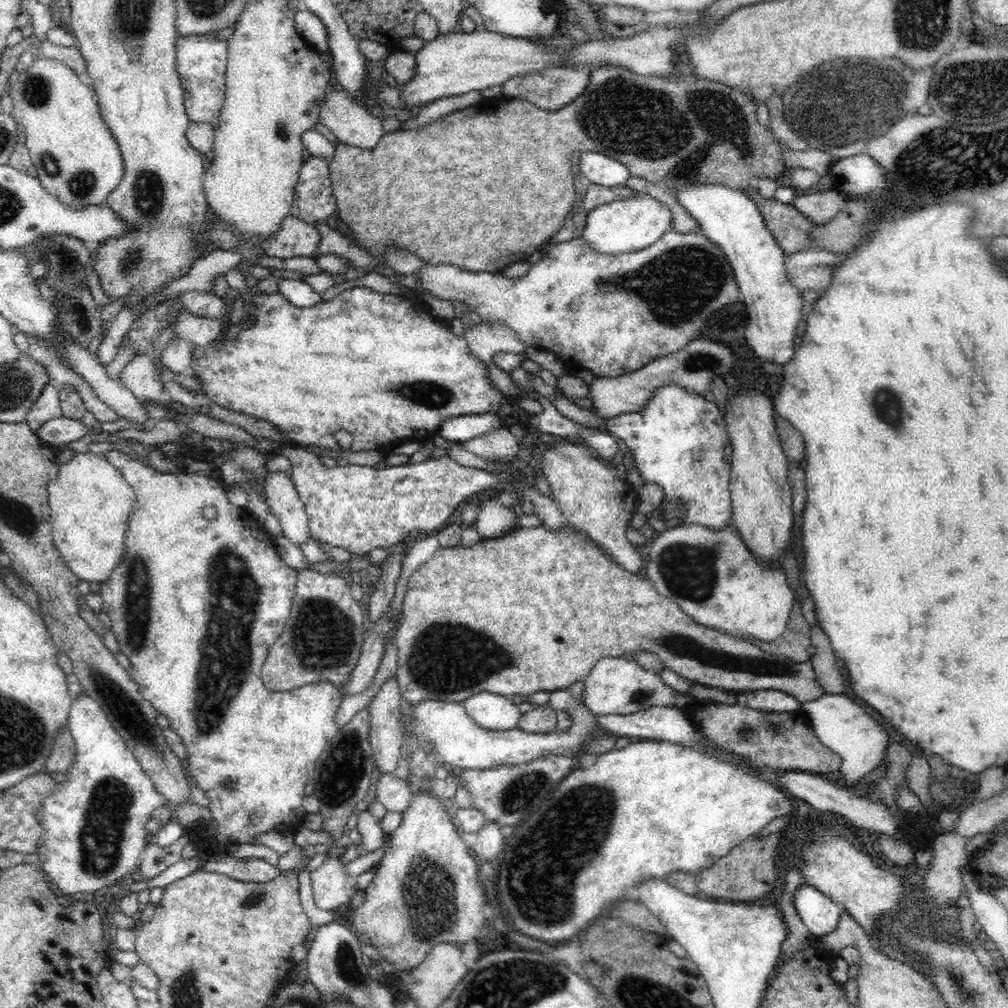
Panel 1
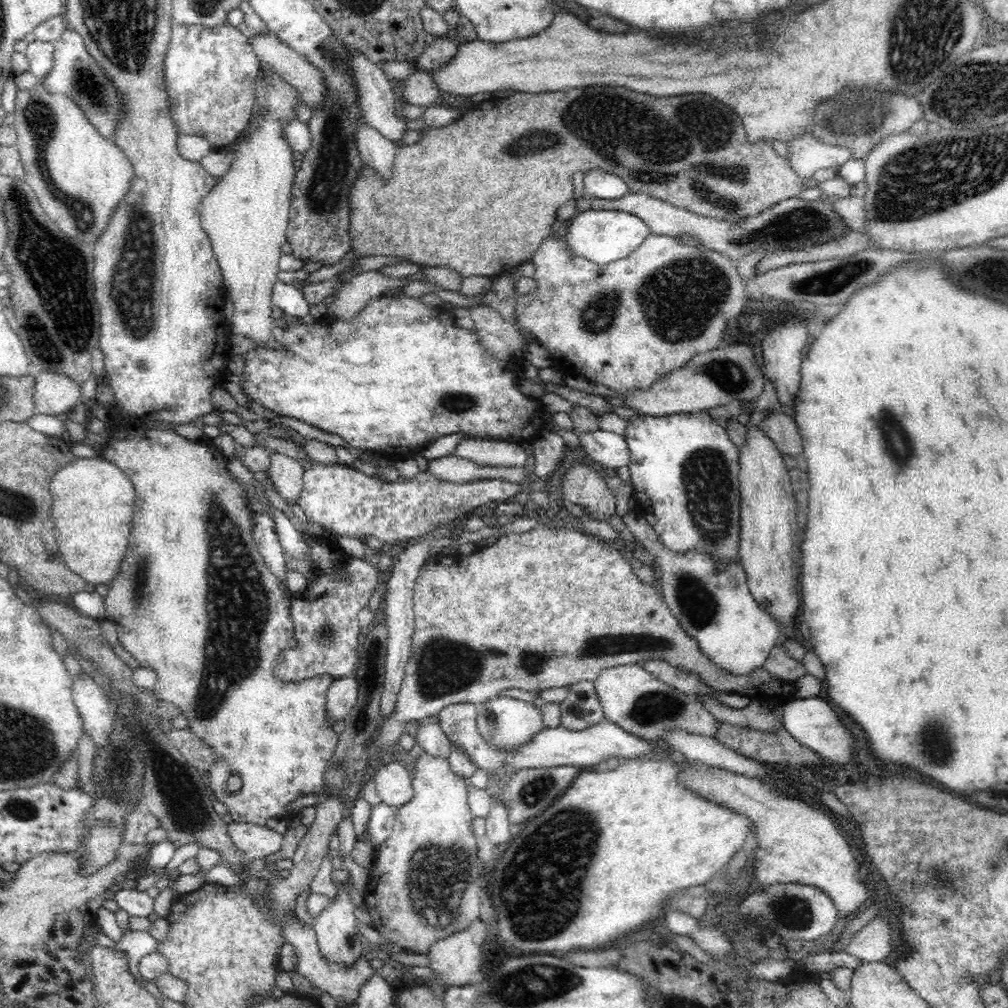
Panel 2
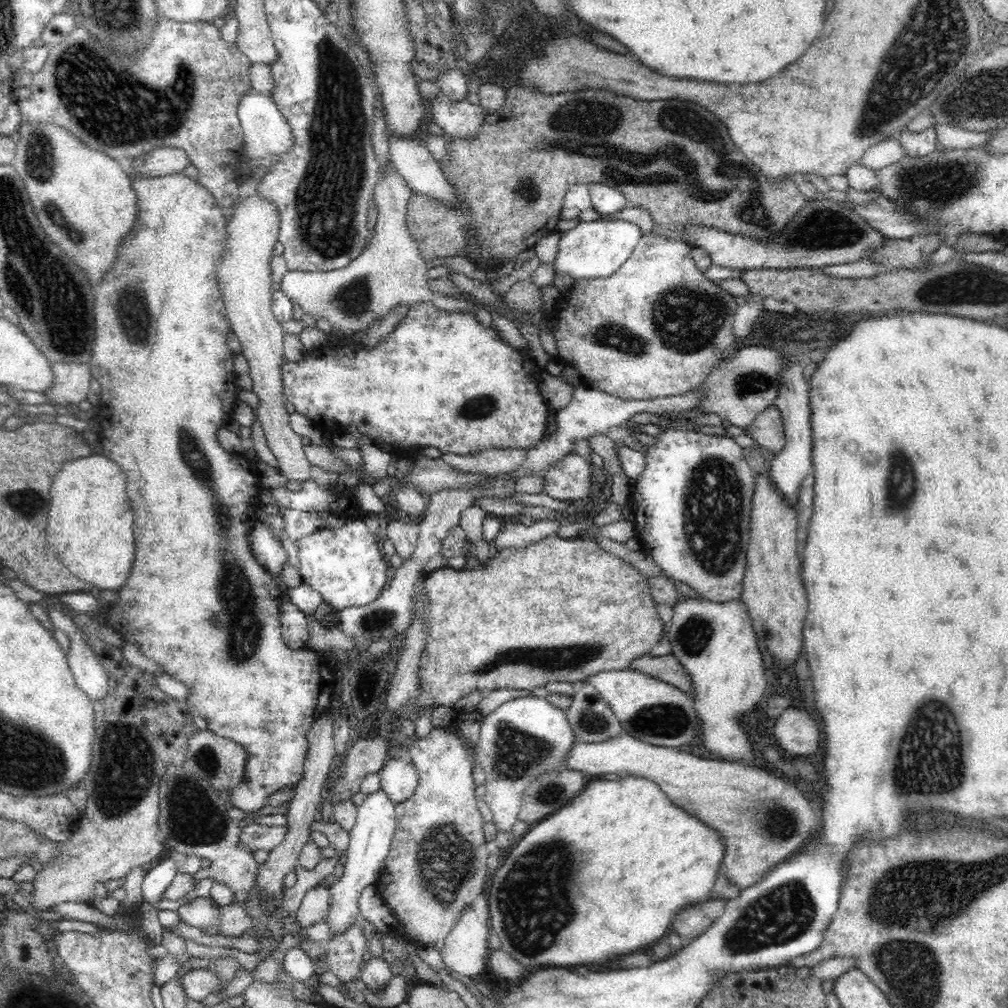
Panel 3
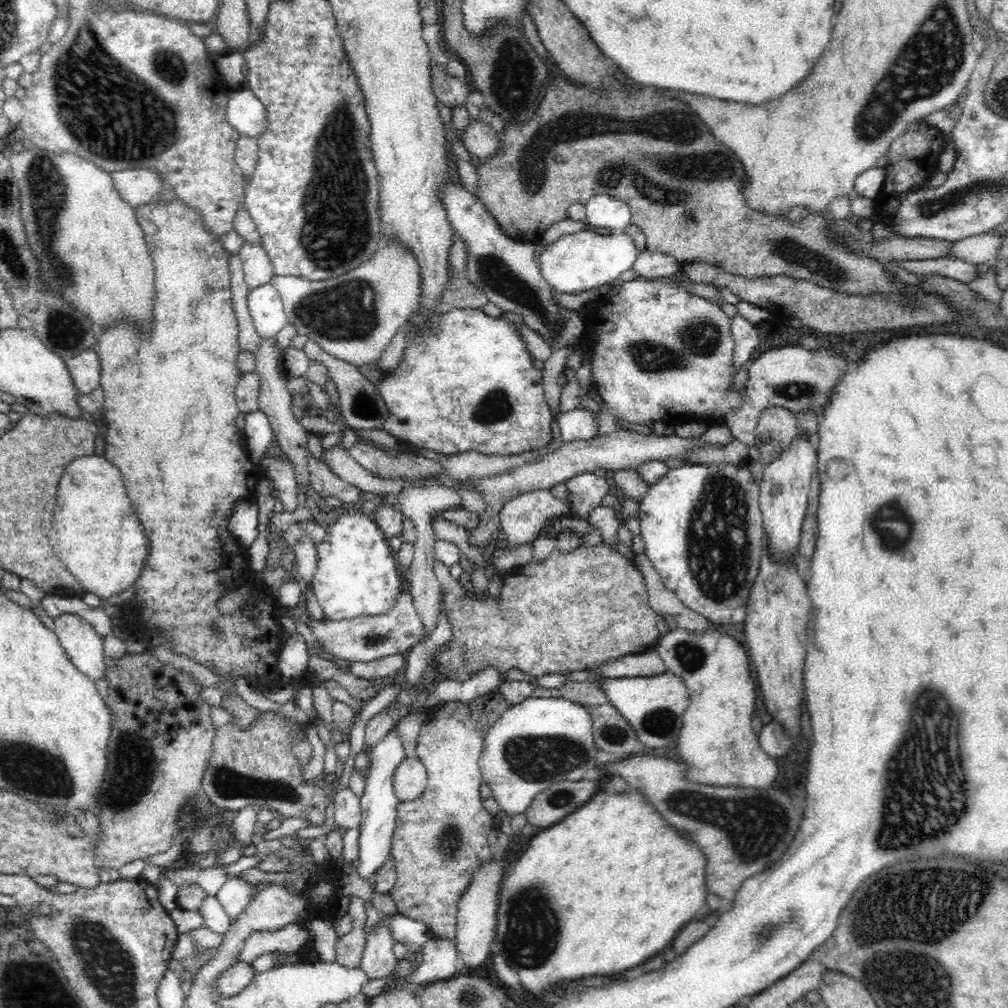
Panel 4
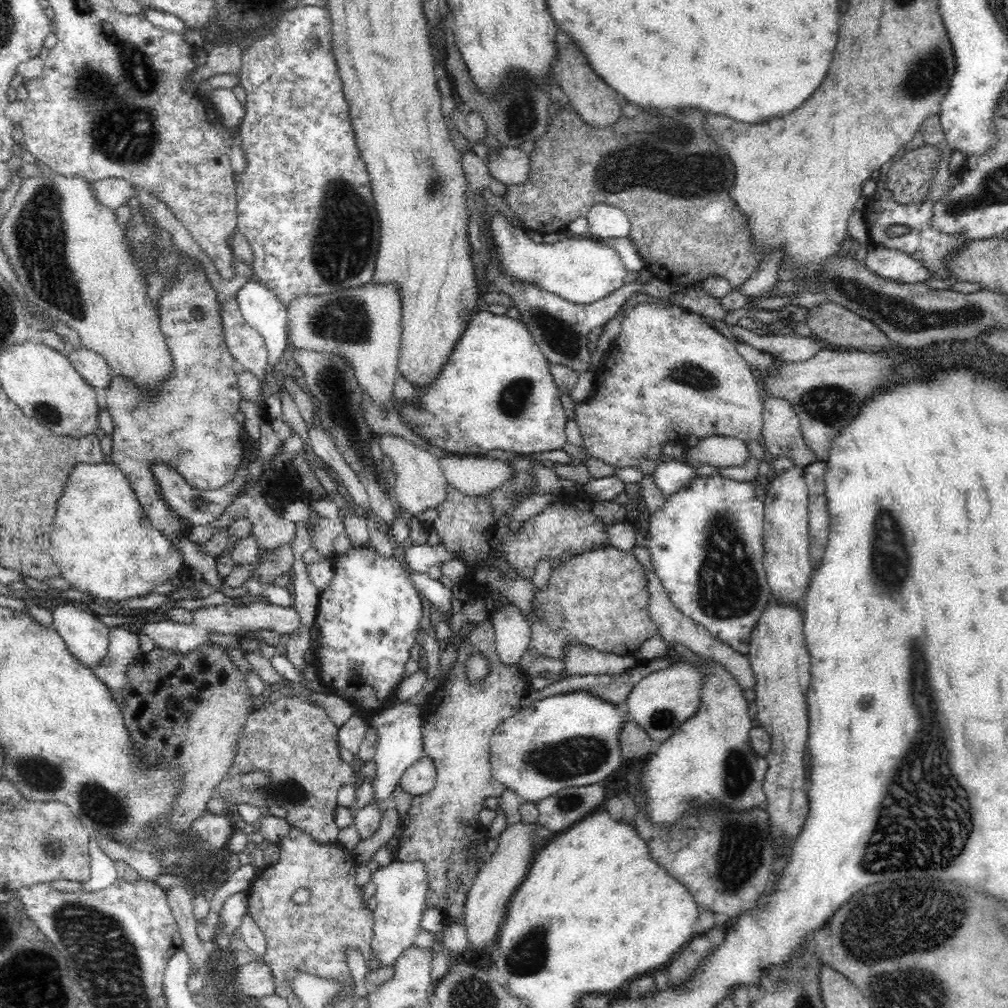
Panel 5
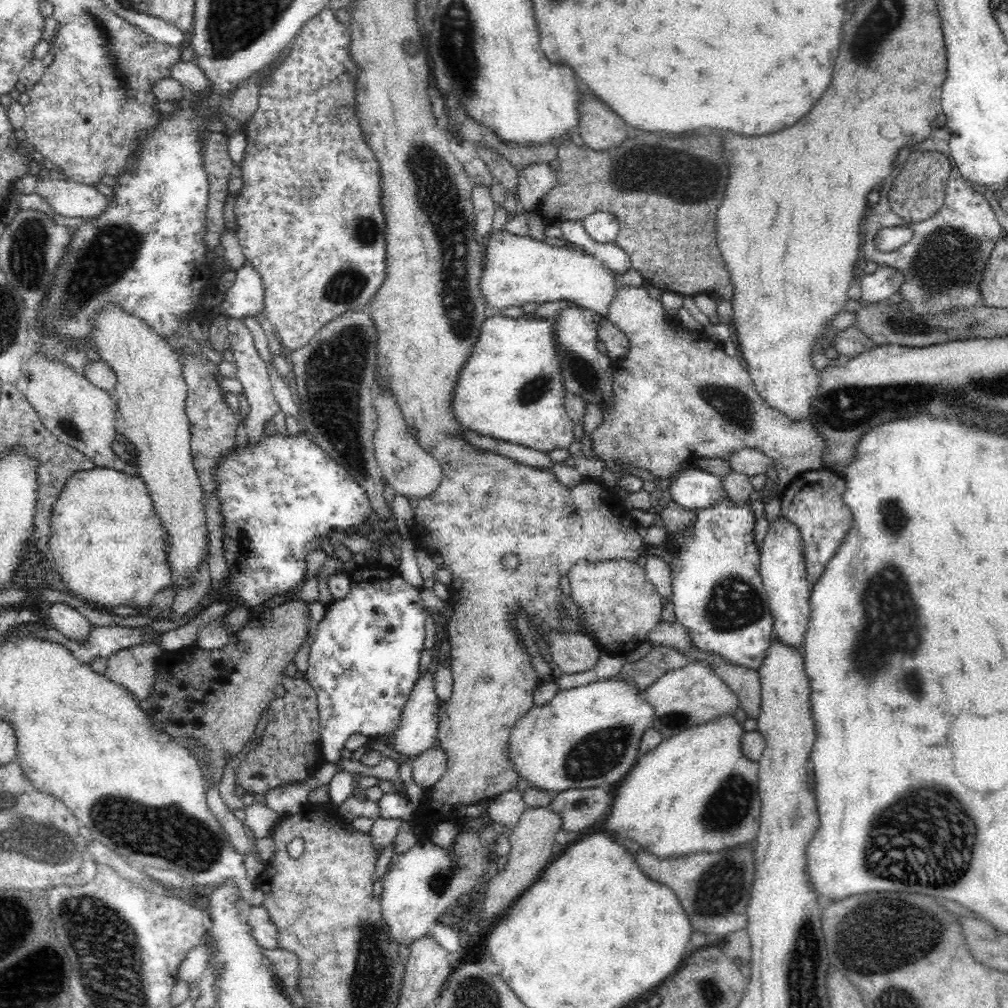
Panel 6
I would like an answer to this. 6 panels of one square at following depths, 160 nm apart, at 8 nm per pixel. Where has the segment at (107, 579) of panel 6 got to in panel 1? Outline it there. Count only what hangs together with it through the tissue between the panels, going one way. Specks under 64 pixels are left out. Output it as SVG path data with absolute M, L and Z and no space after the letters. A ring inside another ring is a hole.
M76 453L47 484L53 543L65 565L86 582L104 582L124 557L124 536L135 504L134 489L105 457Z

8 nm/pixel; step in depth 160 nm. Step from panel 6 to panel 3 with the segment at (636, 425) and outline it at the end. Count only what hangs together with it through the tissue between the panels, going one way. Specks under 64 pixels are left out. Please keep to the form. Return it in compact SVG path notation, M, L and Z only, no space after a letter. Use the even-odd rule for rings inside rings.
M651 232L638 241L629 259L614 274L611 274L608 278L578 280L576 284L578 286L576 286L574 294L566 294L564 298L561 298L553 311L555 317L551 332L553 332L558 345L558 360L575 367L587 386L604 391L610 396L622 400L637 401L680 396L686 394L686 392L691 393L700 388L707 376L720 364L721 355L726 354L728 348L734 343L732 324L737 310L735 299L717 288L716 282L708 282L704 278L704 273L696 269L696 265L692 261L692 246L682 243L682 241L674 241L674 239L668 239L668 237L658 237L658 235Z

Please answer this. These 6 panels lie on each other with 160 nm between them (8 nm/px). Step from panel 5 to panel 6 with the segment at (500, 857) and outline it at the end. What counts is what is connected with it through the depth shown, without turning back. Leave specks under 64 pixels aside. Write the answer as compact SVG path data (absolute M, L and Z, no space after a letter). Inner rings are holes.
M532 806L532 808L526 807L526 810L522 813L522 818L519 819L518 825L512 829L510 834L510 844L512 844L512 850L508 857L508 864L504 870L497 872L485 886L483 892L479 898L480 902L480 916L482 918L496 918L496 914L502 912L504 906L508 906L514 898L518 898L526 888L530 888L534 884L534 880L538 878L538 874L544 870L544 866L550 862L552 858L552 846L556 842L556 835L562 830L562 817L554 812L549 806Z

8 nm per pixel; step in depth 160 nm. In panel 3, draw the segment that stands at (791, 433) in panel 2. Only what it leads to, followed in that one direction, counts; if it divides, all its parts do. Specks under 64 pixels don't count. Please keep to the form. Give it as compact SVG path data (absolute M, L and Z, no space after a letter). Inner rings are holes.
M776 406L768 407L756 416L748 431L757 447L776 454L785 445L785 431L782 414Z

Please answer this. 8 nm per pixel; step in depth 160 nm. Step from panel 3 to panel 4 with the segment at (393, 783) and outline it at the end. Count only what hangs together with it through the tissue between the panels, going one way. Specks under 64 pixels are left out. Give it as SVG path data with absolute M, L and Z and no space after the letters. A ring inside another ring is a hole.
M415 756L400 763L394 774L394 791L398 803L417 800L428 788L428 771Z

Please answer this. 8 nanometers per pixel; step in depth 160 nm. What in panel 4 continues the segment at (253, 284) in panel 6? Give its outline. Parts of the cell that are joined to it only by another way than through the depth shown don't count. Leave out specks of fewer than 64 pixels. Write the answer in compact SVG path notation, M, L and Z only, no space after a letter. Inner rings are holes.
M272 283L249 290L247 306L261 338L275 340L278 332L287 326L282 298Z

